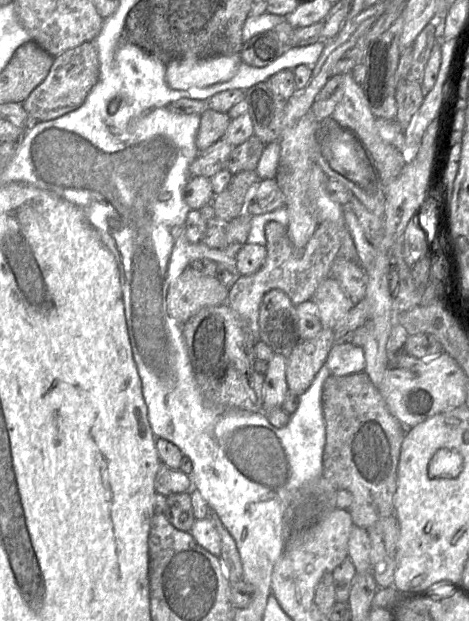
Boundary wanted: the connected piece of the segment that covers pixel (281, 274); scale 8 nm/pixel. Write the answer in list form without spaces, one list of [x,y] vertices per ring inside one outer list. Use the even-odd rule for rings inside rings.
[[[274,221],[265,226],[267,255],[263,266],[254,274],[241,276],[229,289],[227,298],[227,304],[254,340],[259,340],[259,309],[264,295],[272,289],[282,290],[295,306],[312,300],[319,284],[329,276],[347,231],[346,225],[336,225],[329,221],[319,222],[306,246],[298,249],[290,241],[287,227]]]

